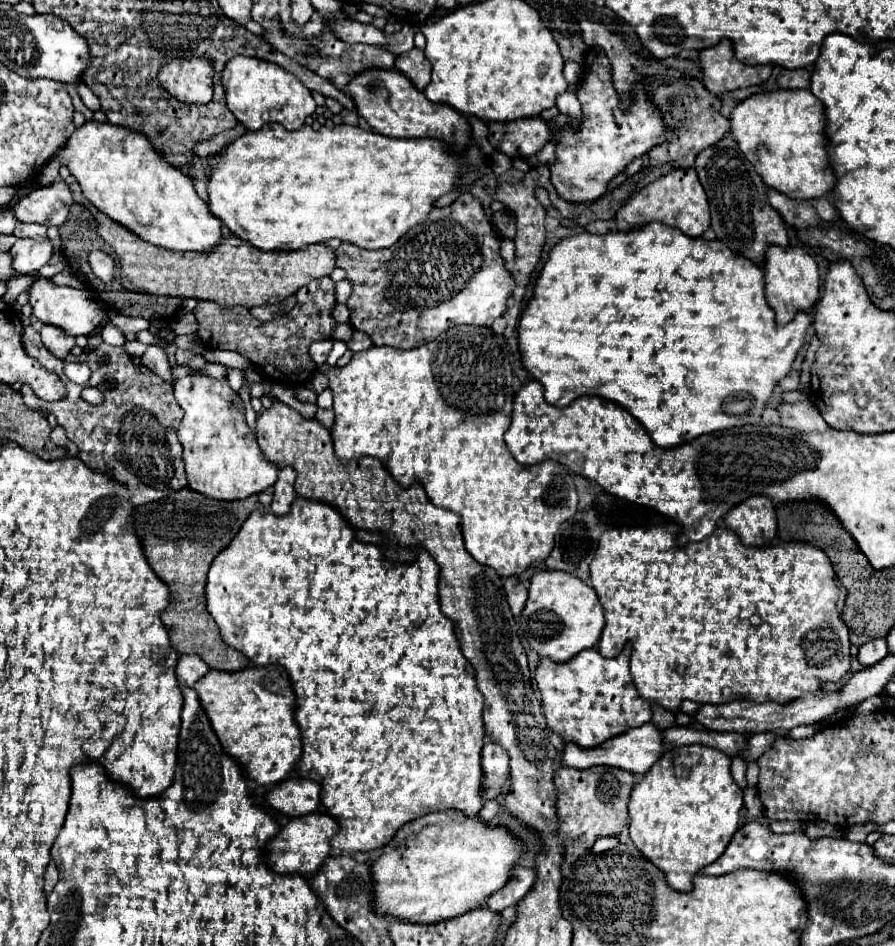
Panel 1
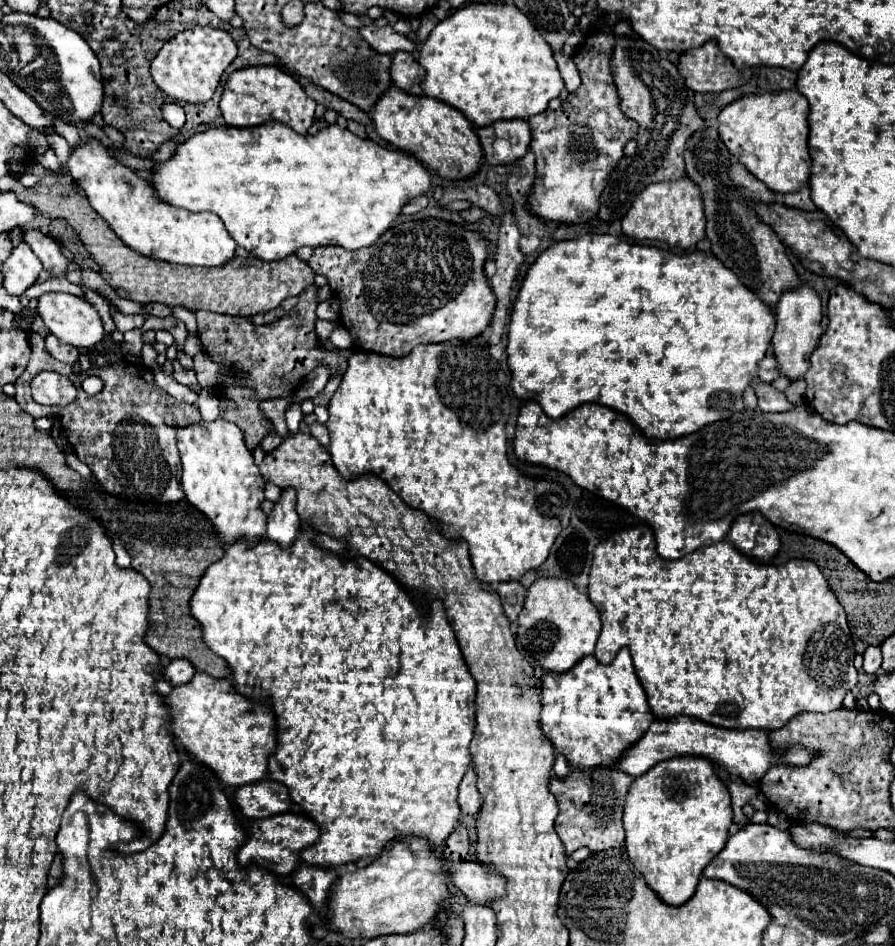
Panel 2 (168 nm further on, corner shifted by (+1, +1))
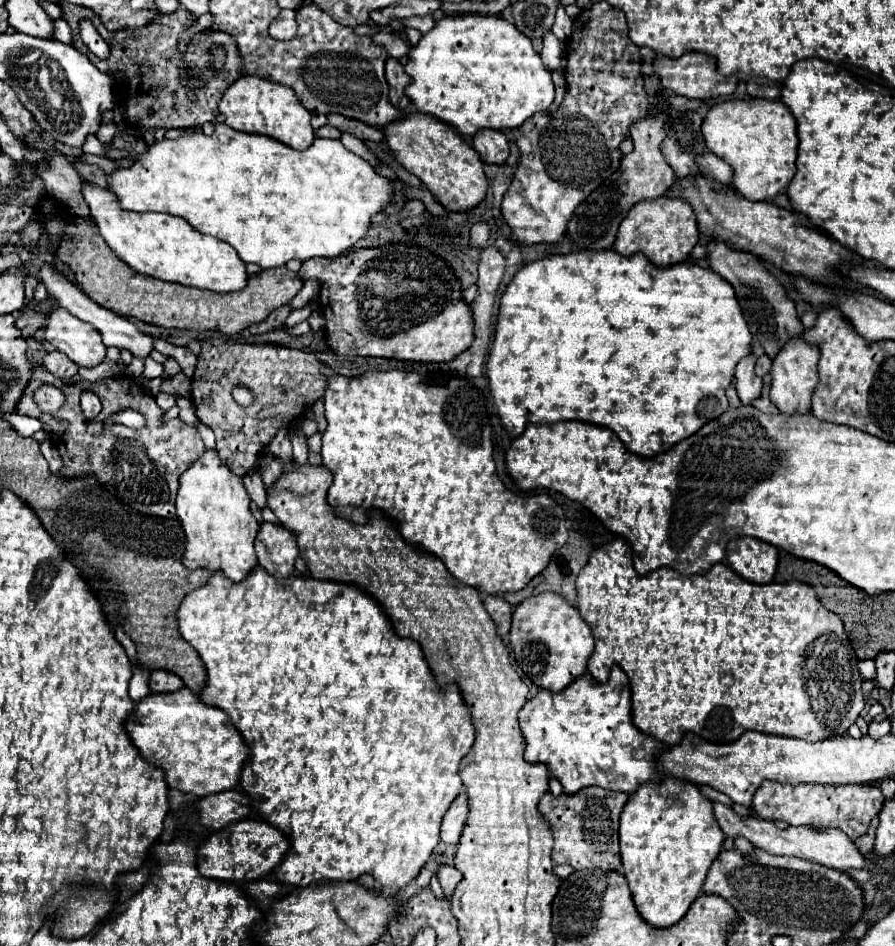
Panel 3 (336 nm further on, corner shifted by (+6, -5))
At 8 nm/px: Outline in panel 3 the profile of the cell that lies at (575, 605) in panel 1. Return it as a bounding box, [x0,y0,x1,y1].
[509,593,595,693]

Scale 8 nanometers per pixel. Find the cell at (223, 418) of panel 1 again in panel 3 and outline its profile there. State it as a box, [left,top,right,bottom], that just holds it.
[175,451,259,583]

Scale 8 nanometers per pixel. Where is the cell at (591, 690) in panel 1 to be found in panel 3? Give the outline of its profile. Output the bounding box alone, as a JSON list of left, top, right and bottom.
[519,665,667,795]

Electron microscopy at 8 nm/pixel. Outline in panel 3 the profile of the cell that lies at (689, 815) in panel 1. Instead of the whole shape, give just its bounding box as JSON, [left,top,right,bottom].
[619,777,723,929]

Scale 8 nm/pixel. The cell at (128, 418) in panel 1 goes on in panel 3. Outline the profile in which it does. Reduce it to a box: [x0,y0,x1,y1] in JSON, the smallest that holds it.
[17,367,205,517]

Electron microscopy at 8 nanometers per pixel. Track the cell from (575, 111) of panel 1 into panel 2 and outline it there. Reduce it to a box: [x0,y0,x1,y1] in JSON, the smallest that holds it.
[554,53,580,93]

